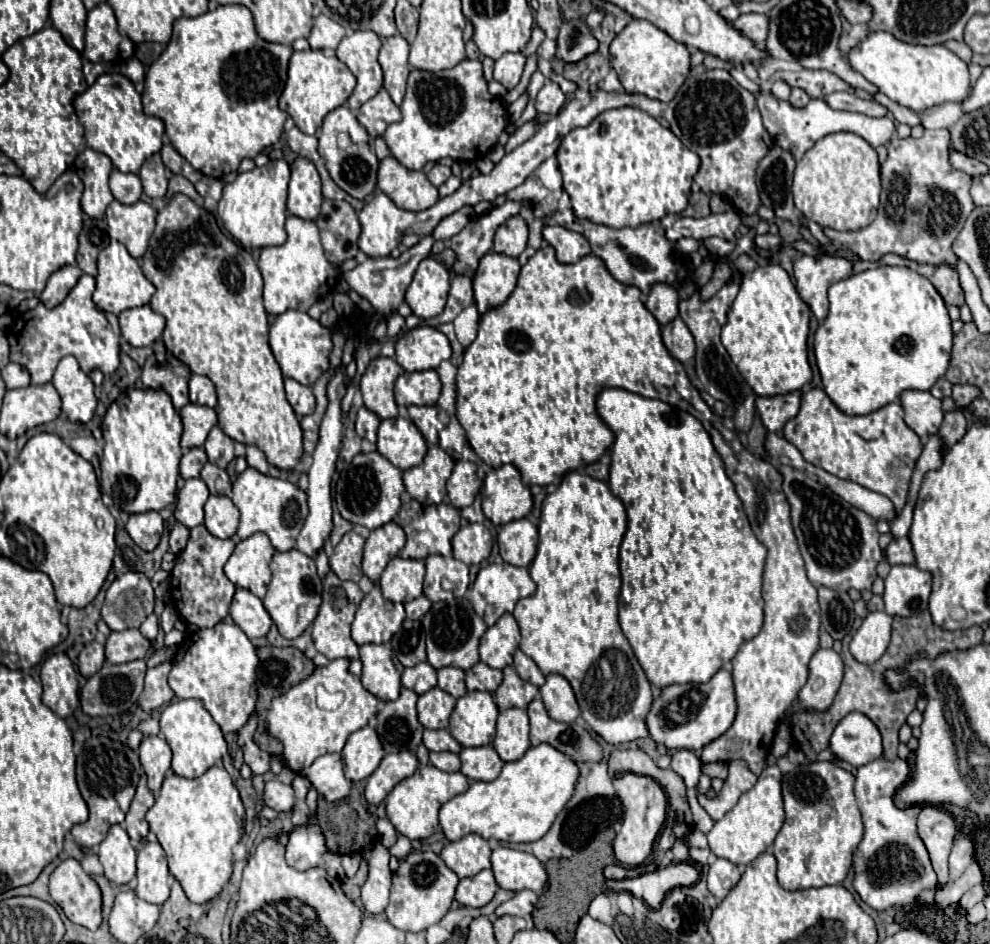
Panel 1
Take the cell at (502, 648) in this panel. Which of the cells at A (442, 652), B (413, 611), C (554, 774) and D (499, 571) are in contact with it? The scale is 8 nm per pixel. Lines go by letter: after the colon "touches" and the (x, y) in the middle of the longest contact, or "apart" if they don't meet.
A: touches (478, 643)
B: apart
C: apart
D: touches (499, 618)

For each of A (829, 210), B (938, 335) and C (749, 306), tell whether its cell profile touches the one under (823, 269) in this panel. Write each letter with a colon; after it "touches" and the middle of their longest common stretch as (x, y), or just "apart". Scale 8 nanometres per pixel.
A: apart
B: touches (827, 295)
C: touches (801, 298)

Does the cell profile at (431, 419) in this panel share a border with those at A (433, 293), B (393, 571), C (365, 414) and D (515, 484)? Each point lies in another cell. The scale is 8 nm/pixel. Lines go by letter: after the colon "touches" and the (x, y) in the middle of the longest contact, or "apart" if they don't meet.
A: apart
B: apart
C: apart
D: apart

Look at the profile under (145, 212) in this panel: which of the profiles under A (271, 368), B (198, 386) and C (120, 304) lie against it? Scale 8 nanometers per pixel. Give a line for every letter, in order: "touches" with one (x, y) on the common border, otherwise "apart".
A: touches (150, 234)
B: apart
C: touches (126, 249)

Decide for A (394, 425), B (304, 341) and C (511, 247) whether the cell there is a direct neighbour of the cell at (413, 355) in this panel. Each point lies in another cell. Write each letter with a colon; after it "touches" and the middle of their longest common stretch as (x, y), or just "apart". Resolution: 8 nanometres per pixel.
A: apart
B: apart
C: apart

